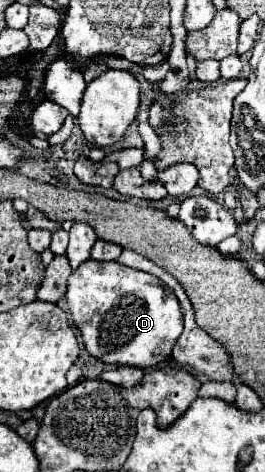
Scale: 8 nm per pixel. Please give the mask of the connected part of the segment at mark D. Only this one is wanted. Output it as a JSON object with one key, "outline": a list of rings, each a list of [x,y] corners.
{"outline":[[[86,260],[68,280],[66,300],[84,348],[104,364],[152,368],[164,362],[182,334],[184,316],[174,292],[156,276],[118,262]]]}

